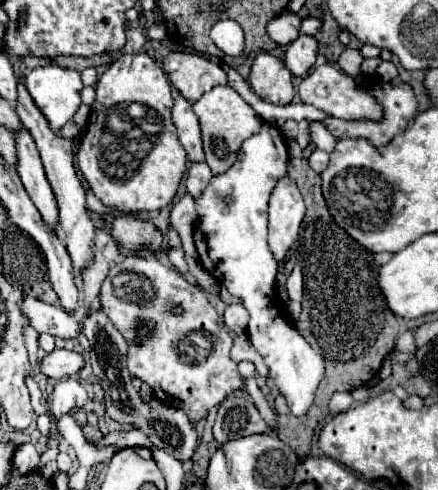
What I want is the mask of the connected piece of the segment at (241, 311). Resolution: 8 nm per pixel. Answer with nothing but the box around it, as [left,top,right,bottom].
[224,303,248,335]

